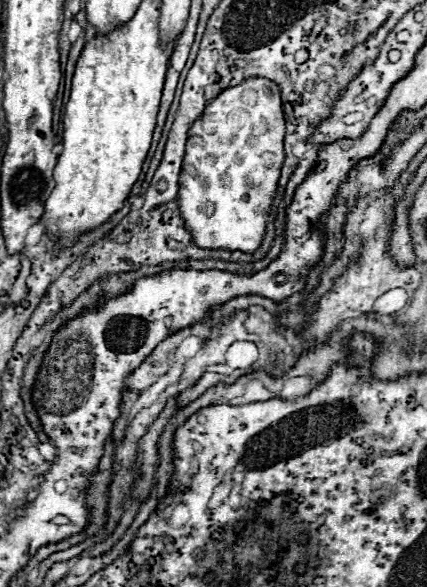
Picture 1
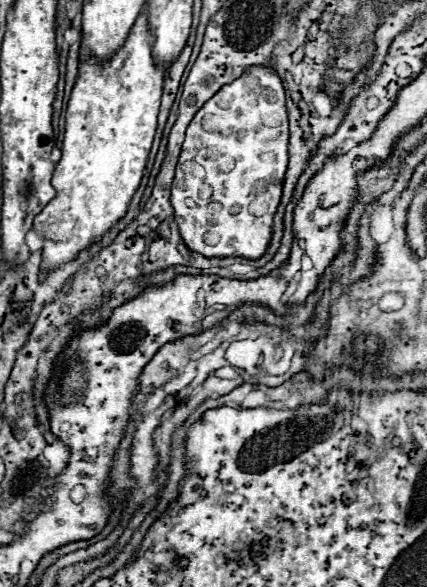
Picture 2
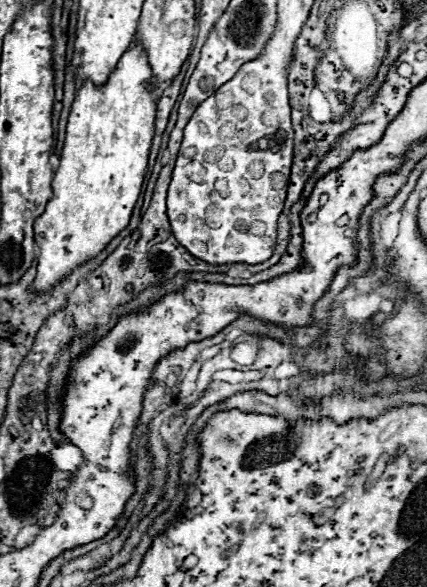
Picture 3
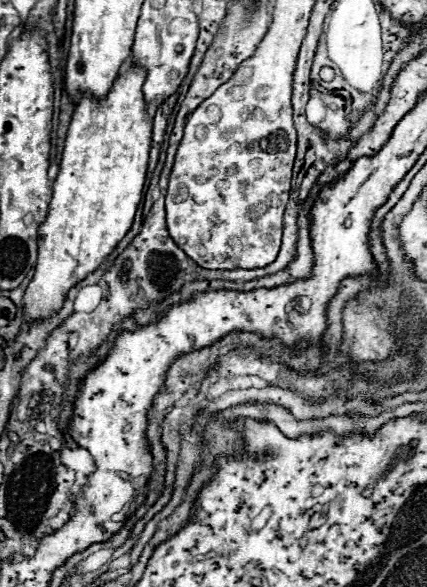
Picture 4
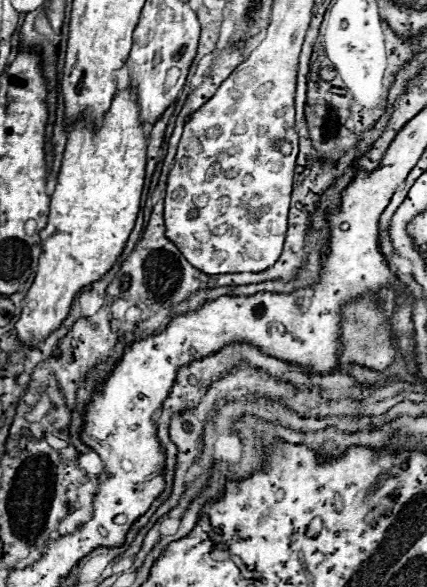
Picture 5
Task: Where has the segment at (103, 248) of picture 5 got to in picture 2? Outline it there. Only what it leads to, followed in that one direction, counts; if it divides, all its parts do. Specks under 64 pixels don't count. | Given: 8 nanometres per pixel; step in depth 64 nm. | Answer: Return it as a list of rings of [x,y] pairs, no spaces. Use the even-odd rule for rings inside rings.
[[[144,14],[138,16],[124,46],[114,54],[110,62],[106,62],[104,66],[96,60],[80,64],[78,78],[66,110],[62,158],[56,164],[52,176],[56,198],[50,200],[48,206],[34,218],[34,230],[40,232],[42,238],[46,238],[42,246],[42,272],[50,272],[50,268],[60,268],[62,264],[68,264],[70,260],[74,260],[74,256],[78,256],[78,252],[98,242],[126,216],[132,196],[144,176],[146,160],[154,140],[162,84],[164,72],[152,60],[152,34],[148,32]]]

